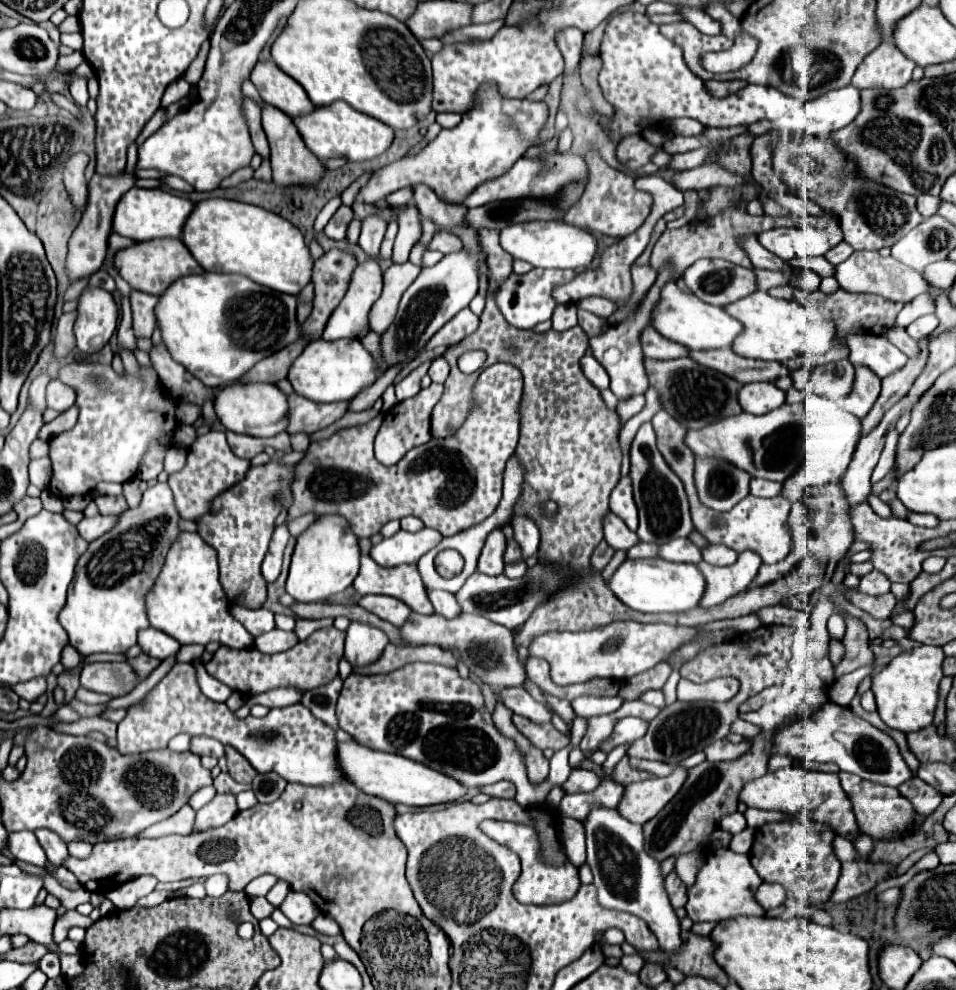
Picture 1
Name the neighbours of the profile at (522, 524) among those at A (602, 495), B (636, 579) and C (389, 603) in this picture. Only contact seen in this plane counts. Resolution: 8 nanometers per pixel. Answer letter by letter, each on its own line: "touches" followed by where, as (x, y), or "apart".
A: touches (536, 526)
B: apart
C: apart

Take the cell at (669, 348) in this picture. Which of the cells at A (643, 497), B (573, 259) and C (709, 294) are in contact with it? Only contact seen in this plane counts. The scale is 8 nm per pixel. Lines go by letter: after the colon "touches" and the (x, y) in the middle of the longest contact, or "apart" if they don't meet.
A: apart
B: apart
C: apart

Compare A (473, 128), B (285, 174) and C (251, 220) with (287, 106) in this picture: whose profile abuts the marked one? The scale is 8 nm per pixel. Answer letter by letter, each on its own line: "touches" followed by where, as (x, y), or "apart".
A: apart
B: touches (280, 109)
C: apart

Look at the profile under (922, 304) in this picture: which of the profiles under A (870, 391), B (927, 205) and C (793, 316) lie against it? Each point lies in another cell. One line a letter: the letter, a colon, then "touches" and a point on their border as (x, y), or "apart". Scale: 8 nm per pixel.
A: apart
B: apart
C: apart

